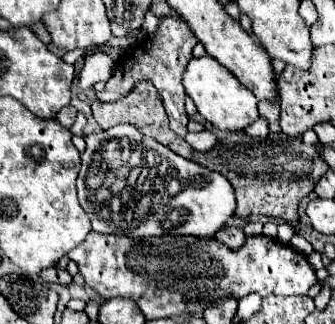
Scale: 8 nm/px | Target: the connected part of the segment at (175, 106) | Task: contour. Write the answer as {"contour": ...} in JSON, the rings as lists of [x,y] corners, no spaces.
{"contour":[[[161,17],[159,19],[159,25],[157,25],[157,31],[155,35],[151,35],[147,39],[147,43],[143,47],[135,47],[131,51],[127,51],[115,65],[115,73],[111,75],[111,79],[107,81],[105,89],[101,93],[97,93],[97,99],[99,101],[117,101],[121,97],[125,97],[127,93],[130,93],[134,86],[143,81],[143,79],[149,79],[157,91],[159,91],[159,97],[163,101],[163,107],[169,115],[169,123],[171,123],[171,129],[185,137],[187,133],[187,113],[185,113],[185,89],[183,89],[183,83],[181,83],[181,77],[183,77],[183,71],[185,71],[185,65],[187,61],[193,57],[191,51],[193,47],[197,45],[197,37],[193,35],[193,31],[185,25],[183,19],[179,17]]]}

